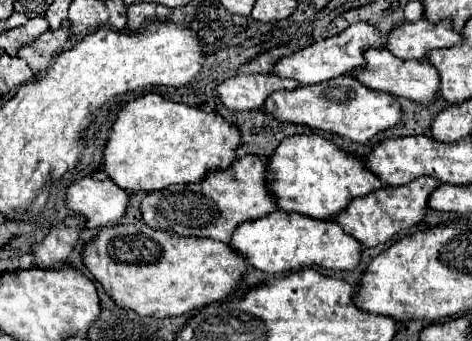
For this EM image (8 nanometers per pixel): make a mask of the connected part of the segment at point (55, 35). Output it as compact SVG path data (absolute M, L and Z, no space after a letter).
M64 22L58 30L48 30L46 34L38 36L32 44L26 44L18 50L18 56L28 62L32 72L44 72L54 58L62 52L62 44L68 40L68 22Z

